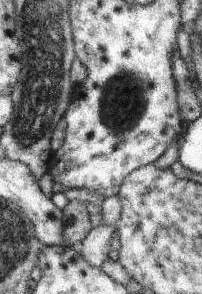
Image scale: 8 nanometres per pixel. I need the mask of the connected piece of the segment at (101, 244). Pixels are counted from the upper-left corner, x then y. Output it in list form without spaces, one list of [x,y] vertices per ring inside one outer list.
[[[114,223],[93,227],[80,244],[81,248],[78,250],[80,257],[84,257],[90,265],[101,268],[102,263],[109,258],[110,241],[116,232]]]

